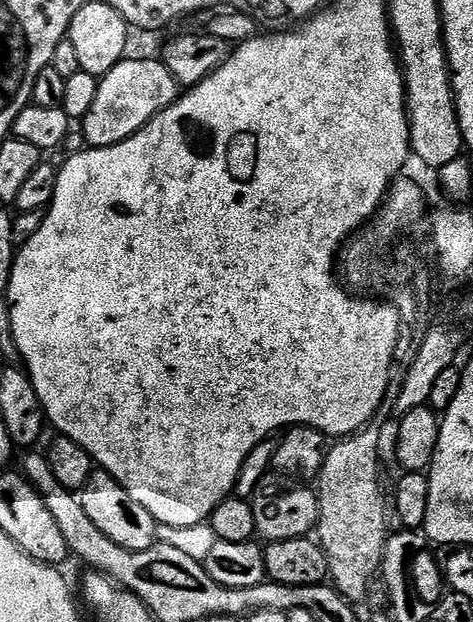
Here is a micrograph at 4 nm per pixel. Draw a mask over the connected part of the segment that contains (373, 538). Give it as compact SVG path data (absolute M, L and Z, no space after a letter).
M372 422L366 424L364 428L359 429L354 436L339 438L334 441L335 444L331 449L326 449L323 465L319 471L319 479L317 481L317 495L319 498L319 527L317 529L317 540L323 549L323 553L327 556L327 571L329 573L330 583L341 595L347 597L352 602L362 601L367 595L368 588L373 583L371 575L380 571L383 562L383 546L387 543L389 529L387 529L387 512L389 516L389 504L383 501L383 492L379 489L379 439L382 438L383 432L378 428L378 423Z

